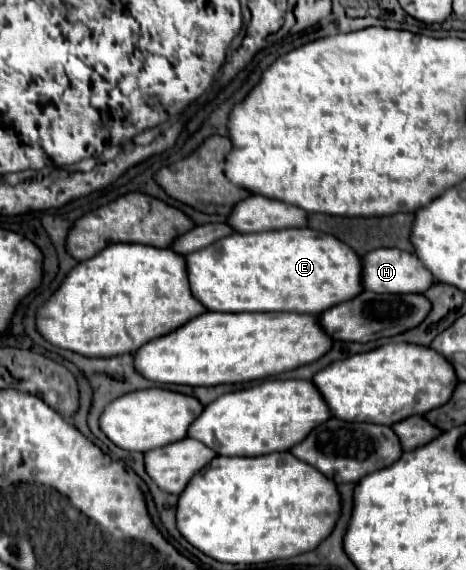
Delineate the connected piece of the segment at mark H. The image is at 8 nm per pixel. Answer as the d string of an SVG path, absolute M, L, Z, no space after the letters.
M374 249L360 257L362 287L374 293L422 293L432 285L430 271L412 255L400 249Z

